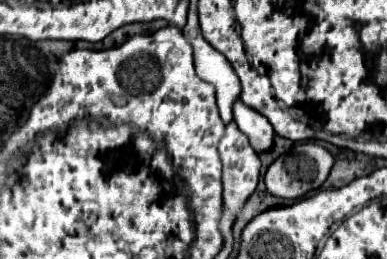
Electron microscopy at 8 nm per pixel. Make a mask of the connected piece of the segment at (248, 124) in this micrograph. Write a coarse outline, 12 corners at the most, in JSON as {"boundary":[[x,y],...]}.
{"boundary":[[240,99],[234,121],[256,153],[270,151],[276,133],[268,119]]}

